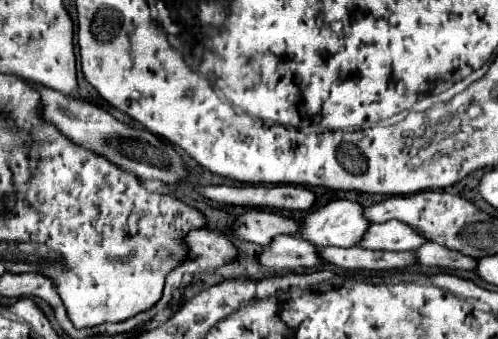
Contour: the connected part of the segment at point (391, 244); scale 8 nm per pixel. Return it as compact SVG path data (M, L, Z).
M396 220L386 224L370 224L362 240L356 244L366 250L392 250L392 252L412 252L418 244L424 244L420 236L414 236L406 224L396 224Z

